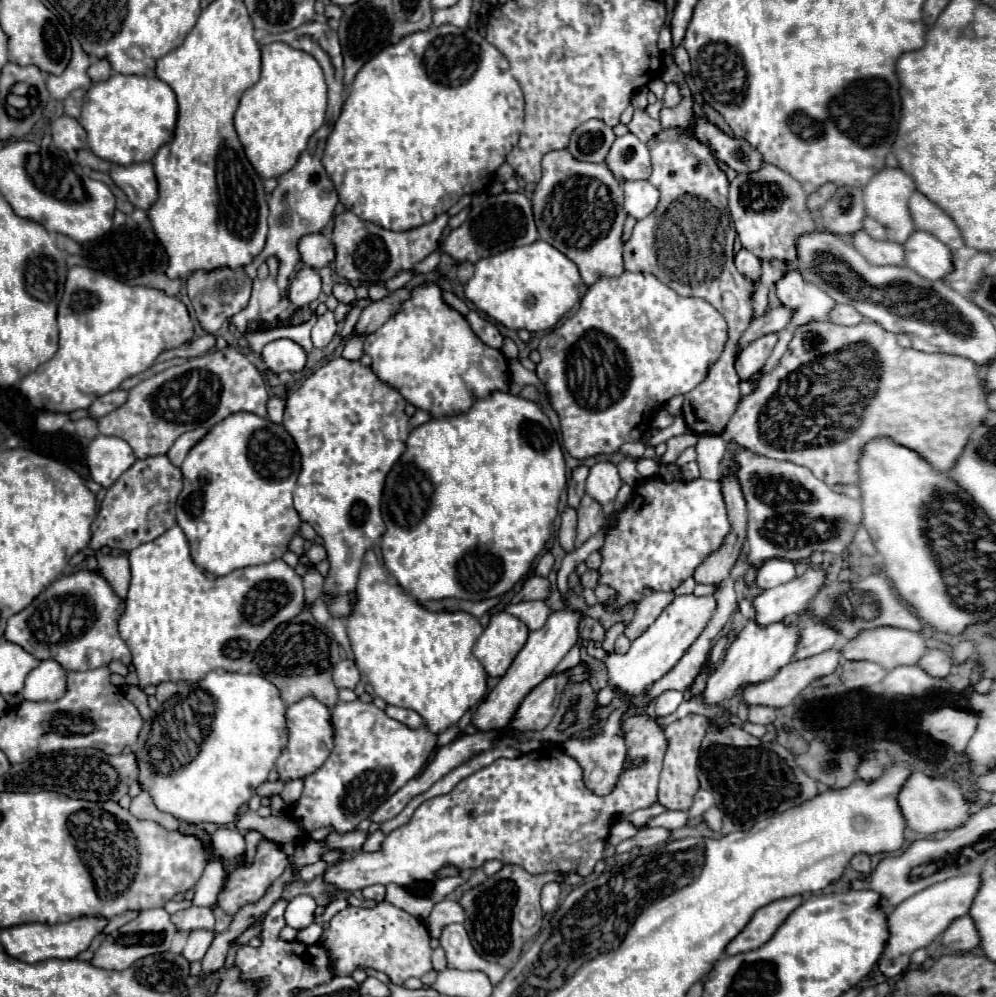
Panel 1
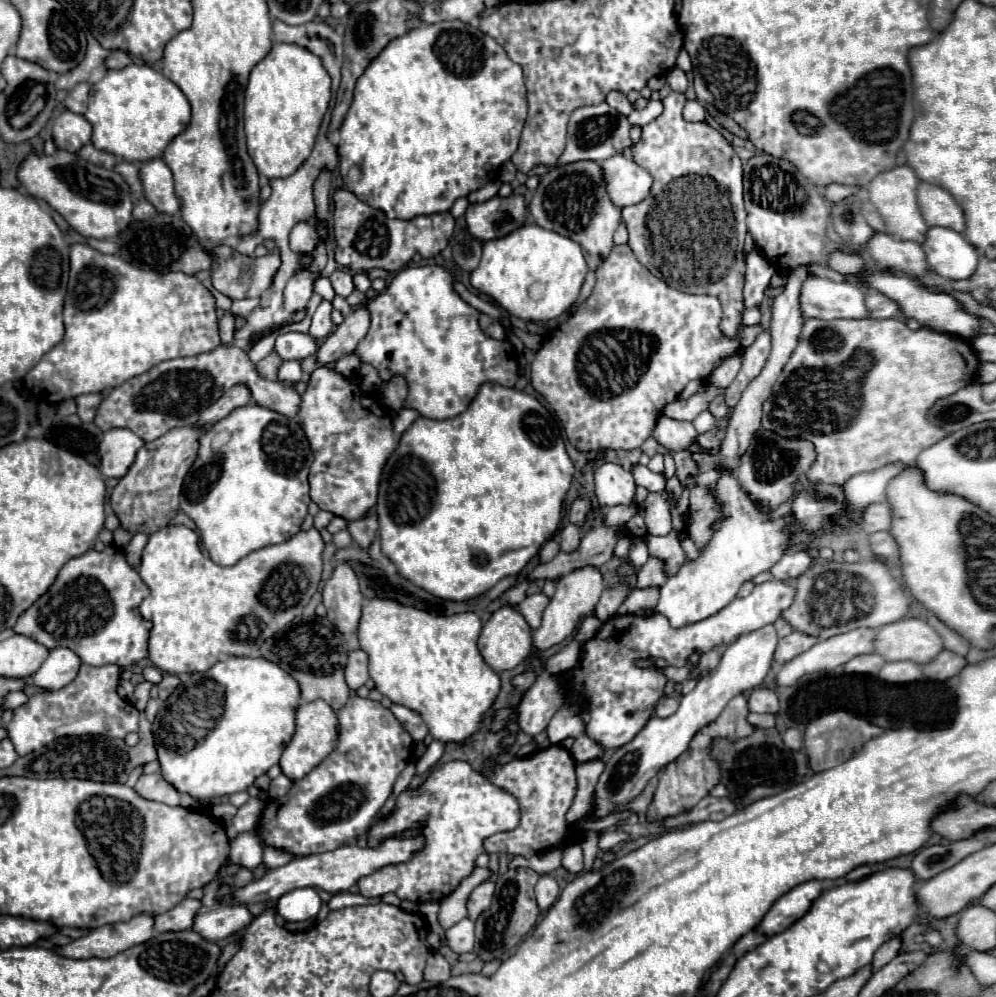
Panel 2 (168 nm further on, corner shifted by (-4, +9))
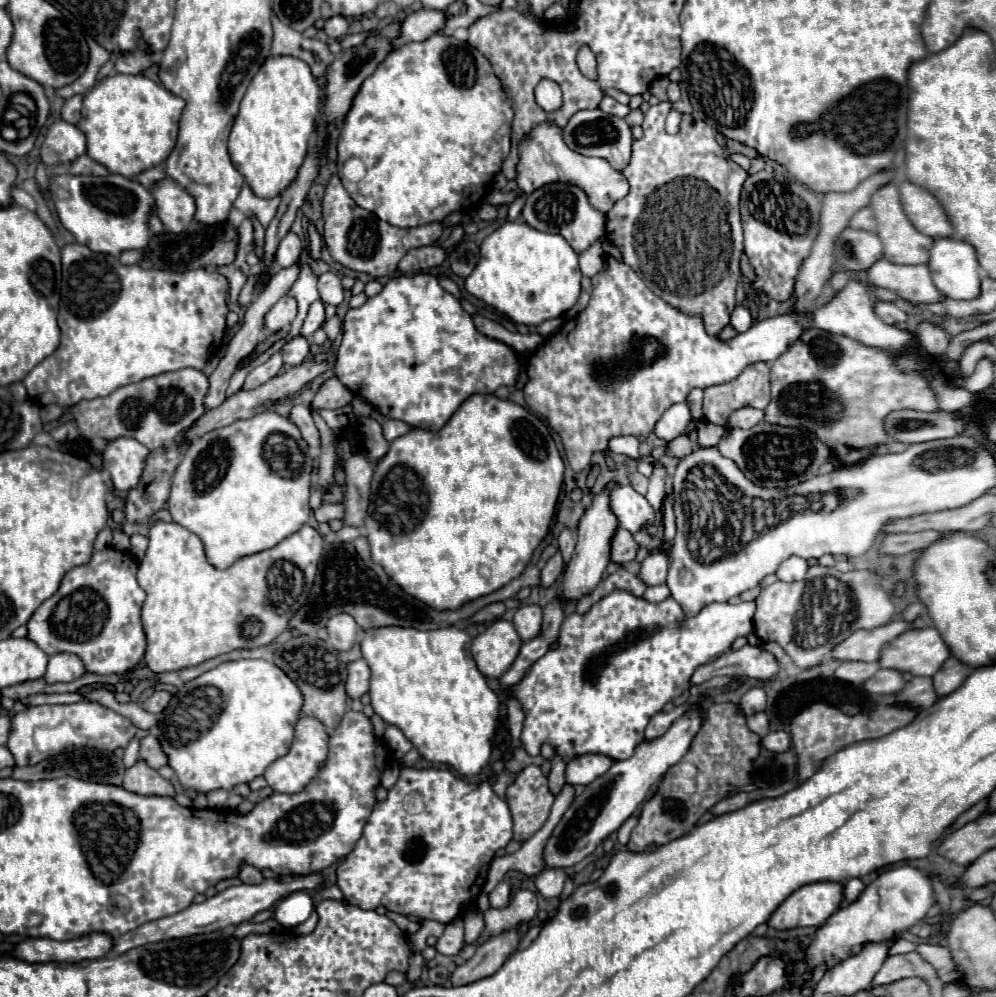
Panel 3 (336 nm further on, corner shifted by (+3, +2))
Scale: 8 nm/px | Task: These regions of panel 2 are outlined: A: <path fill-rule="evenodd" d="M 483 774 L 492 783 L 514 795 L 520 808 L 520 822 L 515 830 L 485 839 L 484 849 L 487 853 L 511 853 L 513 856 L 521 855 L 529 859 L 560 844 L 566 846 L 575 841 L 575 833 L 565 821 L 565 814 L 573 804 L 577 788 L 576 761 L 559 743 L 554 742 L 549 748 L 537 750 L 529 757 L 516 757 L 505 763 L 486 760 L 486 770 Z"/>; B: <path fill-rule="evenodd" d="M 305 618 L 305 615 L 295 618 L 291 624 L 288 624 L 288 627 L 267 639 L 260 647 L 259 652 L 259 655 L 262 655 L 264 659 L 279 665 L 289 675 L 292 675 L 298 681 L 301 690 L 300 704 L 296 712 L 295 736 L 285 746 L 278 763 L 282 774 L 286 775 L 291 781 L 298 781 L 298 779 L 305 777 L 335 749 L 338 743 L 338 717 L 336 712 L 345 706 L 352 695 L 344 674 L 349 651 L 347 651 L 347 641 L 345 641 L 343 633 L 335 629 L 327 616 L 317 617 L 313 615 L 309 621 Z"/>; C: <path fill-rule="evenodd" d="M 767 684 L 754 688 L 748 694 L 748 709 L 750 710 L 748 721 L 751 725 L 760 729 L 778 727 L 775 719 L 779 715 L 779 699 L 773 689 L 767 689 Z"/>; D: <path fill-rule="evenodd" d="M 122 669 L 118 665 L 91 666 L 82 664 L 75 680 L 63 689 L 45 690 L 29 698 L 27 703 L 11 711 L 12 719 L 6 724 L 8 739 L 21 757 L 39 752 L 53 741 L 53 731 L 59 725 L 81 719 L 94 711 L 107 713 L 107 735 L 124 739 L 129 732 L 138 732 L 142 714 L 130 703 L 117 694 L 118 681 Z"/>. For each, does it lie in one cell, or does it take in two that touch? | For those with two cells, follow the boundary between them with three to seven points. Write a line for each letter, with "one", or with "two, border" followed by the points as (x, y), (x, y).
A: one
B: two, border (300, 702), (309, 702), (321, 698), (336, 711)
C: two, border (750, 712), (771, 712), (777, 715)
D: one

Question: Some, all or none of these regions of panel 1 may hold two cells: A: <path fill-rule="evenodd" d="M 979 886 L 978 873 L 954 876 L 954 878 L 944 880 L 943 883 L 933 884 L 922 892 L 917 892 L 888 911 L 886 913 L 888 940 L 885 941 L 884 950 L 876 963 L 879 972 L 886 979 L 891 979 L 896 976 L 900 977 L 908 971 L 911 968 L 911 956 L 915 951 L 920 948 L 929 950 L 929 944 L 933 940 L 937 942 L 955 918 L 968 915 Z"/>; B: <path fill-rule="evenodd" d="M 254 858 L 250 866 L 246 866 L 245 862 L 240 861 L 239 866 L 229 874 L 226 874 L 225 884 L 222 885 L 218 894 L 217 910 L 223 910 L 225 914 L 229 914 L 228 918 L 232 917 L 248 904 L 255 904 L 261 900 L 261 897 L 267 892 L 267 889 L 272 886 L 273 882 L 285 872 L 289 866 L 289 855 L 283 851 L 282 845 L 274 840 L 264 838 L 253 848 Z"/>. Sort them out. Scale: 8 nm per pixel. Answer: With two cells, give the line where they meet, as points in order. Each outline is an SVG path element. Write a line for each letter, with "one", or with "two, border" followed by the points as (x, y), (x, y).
A: one
B: one

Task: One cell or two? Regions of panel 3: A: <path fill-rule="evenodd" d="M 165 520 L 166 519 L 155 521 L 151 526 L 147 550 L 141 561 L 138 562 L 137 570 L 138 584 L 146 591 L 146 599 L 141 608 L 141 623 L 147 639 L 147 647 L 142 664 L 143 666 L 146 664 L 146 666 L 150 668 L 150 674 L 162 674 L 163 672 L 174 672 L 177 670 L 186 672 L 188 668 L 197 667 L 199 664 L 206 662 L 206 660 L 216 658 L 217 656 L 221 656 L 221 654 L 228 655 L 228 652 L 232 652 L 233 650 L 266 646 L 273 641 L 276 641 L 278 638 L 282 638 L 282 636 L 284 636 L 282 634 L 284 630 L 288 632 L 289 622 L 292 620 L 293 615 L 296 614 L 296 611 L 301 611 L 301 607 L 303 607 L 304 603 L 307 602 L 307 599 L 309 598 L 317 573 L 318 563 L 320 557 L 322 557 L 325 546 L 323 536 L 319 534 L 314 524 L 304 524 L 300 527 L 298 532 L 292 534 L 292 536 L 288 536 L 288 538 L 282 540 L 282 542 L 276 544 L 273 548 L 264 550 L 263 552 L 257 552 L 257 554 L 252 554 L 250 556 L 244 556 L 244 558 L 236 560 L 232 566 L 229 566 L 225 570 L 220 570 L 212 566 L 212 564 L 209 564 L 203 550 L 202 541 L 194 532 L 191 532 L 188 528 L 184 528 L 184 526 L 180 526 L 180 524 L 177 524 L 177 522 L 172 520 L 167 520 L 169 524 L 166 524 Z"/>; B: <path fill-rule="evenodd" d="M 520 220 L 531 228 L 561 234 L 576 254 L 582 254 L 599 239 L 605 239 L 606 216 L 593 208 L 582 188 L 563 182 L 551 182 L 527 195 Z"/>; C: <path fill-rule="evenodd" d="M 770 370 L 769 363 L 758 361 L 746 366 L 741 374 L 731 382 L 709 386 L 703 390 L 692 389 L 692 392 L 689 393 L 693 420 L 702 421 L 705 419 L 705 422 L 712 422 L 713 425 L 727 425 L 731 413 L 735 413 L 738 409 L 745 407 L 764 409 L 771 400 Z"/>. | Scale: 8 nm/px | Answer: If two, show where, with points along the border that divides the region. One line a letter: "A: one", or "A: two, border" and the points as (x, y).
A: one
B: one
C: two, border (703, 390), (702, 410), (704, 418)

